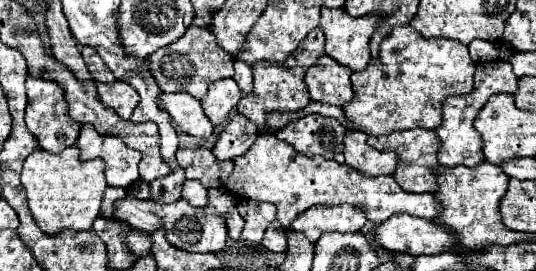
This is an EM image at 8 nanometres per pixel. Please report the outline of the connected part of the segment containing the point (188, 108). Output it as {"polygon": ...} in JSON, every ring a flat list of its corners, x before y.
{"polygon":[[160,92,158,106,172,116,172,120,180,126,180,130,184,134,198,136,198,138,210,138,212,136,214,126,206,118,206,114,202,110,202,104,196,98,192,98,190,94]]}

